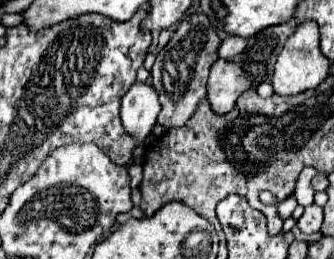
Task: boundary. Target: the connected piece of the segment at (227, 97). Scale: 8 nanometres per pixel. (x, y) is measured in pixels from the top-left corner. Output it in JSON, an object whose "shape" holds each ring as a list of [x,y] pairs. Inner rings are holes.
{"shape":[[[288,20],[288,22],[278,24],[278,26],[270,26],[270,28],[262,30],[262,32],[258,32],[258,34],[254,34],[254,36],[248,40],[246,50],[240,52],[238,56],[234,56],[232,60],[216,60],[216,62],[212,64],[210,78],[208,78],[208,86],[206,86],[206,88],[208,88],[206,98],[208,98],[208,102],[210,102],[212,112],[216,112],[216,114],[220,114],[220,116],[222,116],[222,114],[228,114],[228,112],[234,108],[238,96],[240,96],[244,90],[256,88],[260,82],[264,82],[264,80],[270,78],[272,68],[274,68],[274,62],[276,62],[276,58],[278,58],[282,46],[284,46],[284,42],[286,42],[286,38],[294,32],[294,28],[296,28],[296,22],[294,22],[294,20]]]}

